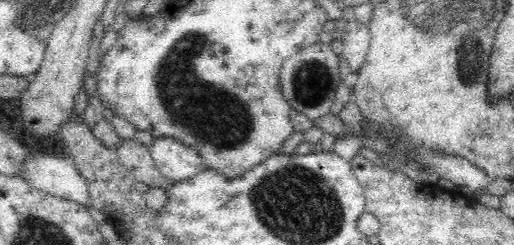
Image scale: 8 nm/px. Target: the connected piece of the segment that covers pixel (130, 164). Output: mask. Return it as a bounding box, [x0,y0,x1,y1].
[116,137,171,192]

